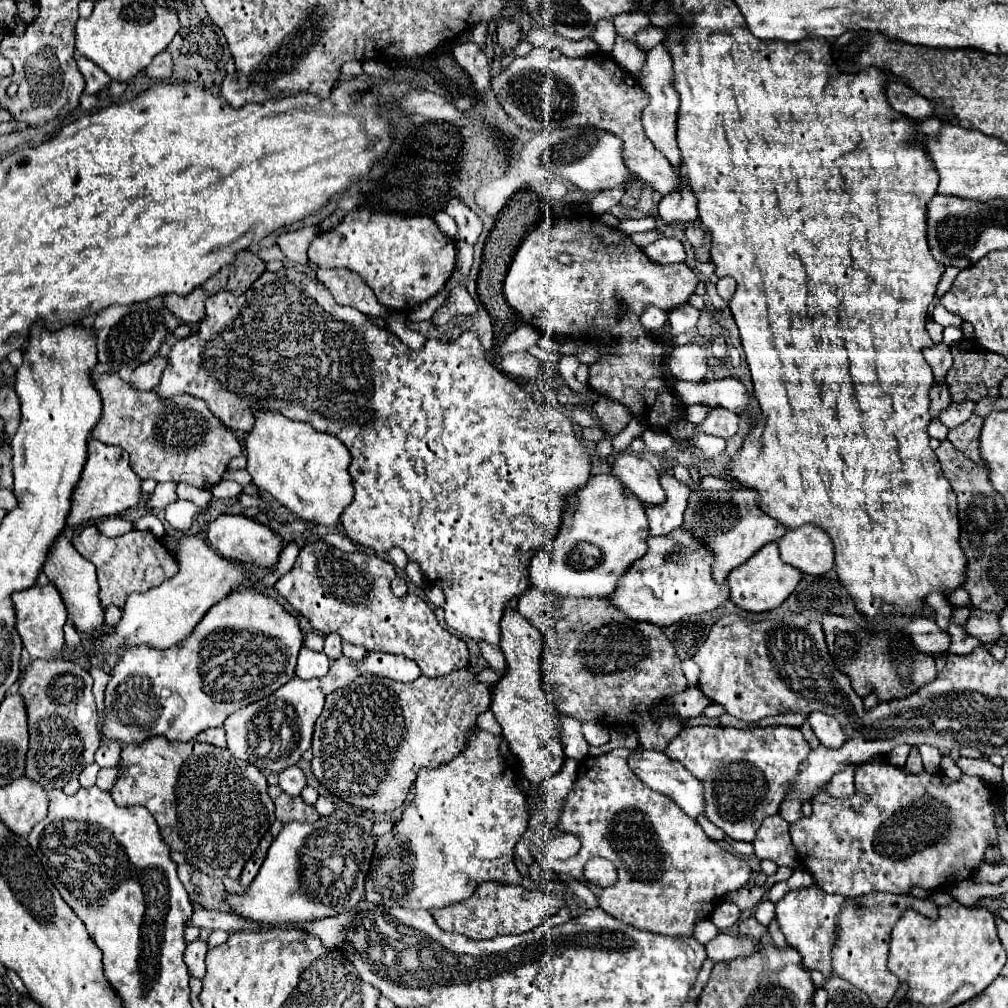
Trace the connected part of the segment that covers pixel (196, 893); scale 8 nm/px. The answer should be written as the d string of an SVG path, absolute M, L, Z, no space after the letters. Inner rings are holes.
M179 864L177 866L179 870L179 880L183 882L185 890L189 892L189 898L203 906L203 908L209 908L209 910L221 910L221 912L227 912L227 908L223 906L223 882L221 880L215 880L203 872L197 872L191 864Z

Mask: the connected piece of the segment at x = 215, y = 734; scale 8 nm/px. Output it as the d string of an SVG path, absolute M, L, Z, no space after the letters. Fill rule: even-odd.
M223 728L203 730L201 734L197 734L195 740L197 742L207 742L207 744L213 744L213 746L219 746L219 748L225 748L227 746L227 736L225 736L225 730Z

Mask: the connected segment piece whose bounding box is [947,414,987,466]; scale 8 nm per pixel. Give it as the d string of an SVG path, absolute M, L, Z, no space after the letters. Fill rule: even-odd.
M973 414L967 422L963 422L961 426L957 426L953 430L949 430L947 438L955 444L957 450L967 454L967 458L979 462L979 466L987 466L981 460L981 454L979 454L979 434L981 434L981 428L983 428L983 418Z

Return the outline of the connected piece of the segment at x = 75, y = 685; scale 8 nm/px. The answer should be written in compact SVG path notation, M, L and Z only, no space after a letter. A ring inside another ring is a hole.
M63 658L33 660L23 672L19 694L23 696L29 720L25 776L39 782L47 792L63 788L71 778L79 778L85 766L93 764L93 754L99 748L99 716L95 710L95 696L91 686L91 674Z

